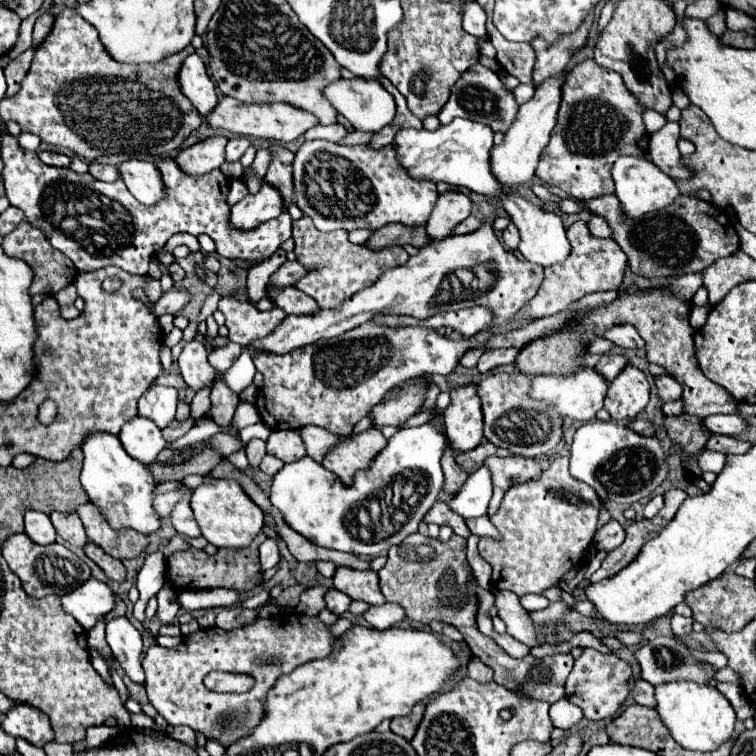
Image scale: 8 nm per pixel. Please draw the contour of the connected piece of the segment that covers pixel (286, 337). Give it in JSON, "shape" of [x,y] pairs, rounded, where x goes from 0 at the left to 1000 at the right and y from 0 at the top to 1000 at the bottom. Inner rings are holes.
{"shape":[[[646,292],[635,300],[635,306],[627,306],[624,311],[598,311],[593,316],[585,316],[582,321],[566,321],[556,329],[550,340],[542,340],[537,351],[511,358],[492,380],[484,380],[481,385],[468,388],[463,396],[458,396],[450,406],[442,409],[423,409],[413,417],[381,417],[360,443],[341,448],[333,454],[341,464],[360,464],[360,467],[384,467],[386,462],[413,456],[423,448],[431,446],[444,446],[452,443],[468,433],[476,433],[479,427],[489,425],[497,417],[542,417],[550,422],[566,422],[577,414],[590,414],[590,411],[603,411],[614,406],[627,406],[627,403],[640,403],[648,411],[653,411],[653,425],[648,433],[656,433],[656,427],[672,427],[698,396],[709,390],[714,382],[714,374],[720,369],[717,353],[698,348],[696,343],[685,340],[683,335],[667,329],[661,319],[653,311],[653,303]],[[643,348],[646,361],[653,364],[653,374],[638,385],[635,390],[624,396],[611,396],[603,401],[593,403],[574,403],[574,393],[579,390],[585,372],[603,356],[632,356],[632,351]]]}

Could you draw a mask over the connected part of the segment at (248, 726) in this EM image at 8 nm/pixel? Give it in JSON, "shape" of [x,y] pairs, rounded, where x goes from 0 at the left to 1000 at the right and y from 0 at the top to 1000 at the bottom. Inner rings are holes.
{"shape":[[[386,811],[386,819],[381,819],[381,813],[365,813],[365,816],[354,816],[354,819],[339,819],[331,827],[323,827],[317,832],[307,832],[307,835],[296,835],[296,832],[265,832],[259,837],[251,837],[249,843],[241,845],[241,851],[235,856],[212,856],[212,853],[201,853],[188,874],[190,890],[193,890],[193,917],[196,917],[196,927],[198,933],[222,954],[222,959],[233,962],[233,959],[249,959],[257,967],[267,970],[272,978],[286,978],[291,985],[304,988],[312,978],[323,978],[328,972],[333,972],[333,962],[341,962],[344,954],[349,951],[349,930],[352,930],[352,919],[354,914],[362,909],[365,898],[370,893],[378,893],[381,888],[389,888],[394,880],[402,880],[407,874],[415,872],[429,872],[434,869],[442,856],[444,856],[447,843],[434,832],[434,827],[429,827],[421,816],[407,816],[407,813],[397,813],[397,811]],[[344,864],[354,864],[360,869],[368,869],[368,880],[354,880],[354,882],[344,882],[339,877],[333,877],[333,872]],[[278,888],[304,888],[304,890],[320,890],[320,893],[331,893],[336,898],[336,909],[328,917],[317,917],[317,919],[291,919],[283,914],[275,914],[267,903],[267,898],[278,890]]]}

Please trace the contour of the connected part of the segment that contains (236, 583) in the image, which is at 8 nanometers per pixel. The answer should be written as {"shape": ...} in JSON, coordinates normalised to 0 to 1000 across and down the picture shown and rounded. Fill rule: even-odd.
{"shape":[[[344,705],[344,708],[336,710],[331,724],[291,726],[286,734],[272,734],[270,729],[262,729],[262,726],[251,726],[251,729],[243,729],[243,731],[230,731],[222,742],[222,766],[238,782],[286,779],[286,776],[310,779],[310,782],[320,782],[320,784],[333,782],[339,774],[344,774],[349,769],[344,739],[341,739],[341,724],[349,713],[352,713],[352,708]]]}

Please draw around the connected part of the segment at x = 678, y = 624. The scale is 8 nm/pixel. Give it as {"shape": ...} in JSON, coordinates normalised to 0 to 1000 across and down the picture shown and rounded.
{"shape":[[[889,813],[889,835],[892,840],[907,840],[915,835],[915,824],[918,819],[915,816],[902,816],[902,813]]]}

